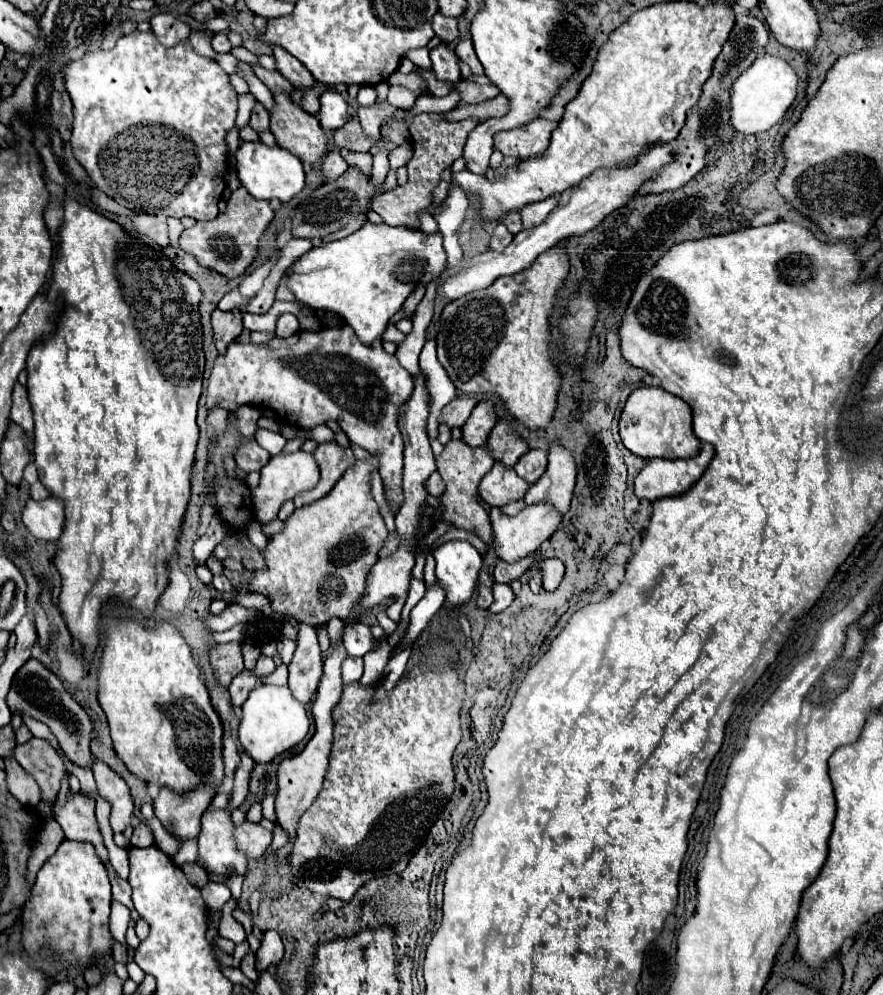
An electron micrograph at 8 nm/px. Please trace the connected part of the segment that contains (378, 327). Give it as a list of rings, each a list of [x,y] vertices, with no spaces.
[[[366,223],[356,233],[332,243],[322,243],[320,247],[312,247],[308,253],[298,257],[290,267],[286,287],[300,303],[312,307],[314,311],[326,309],[338,313],[344,319],[344,323],[348,323],[354,329],[354,333],[364,345],[372,345],[374,341],[382,339],[390,323],[390,317],[404,305],[412,289],[418,283],[428,285],[438,273],[444,271],[444,265],[446,265],[446,253],[442,249],[440,233],[424,235],[422,231],[412,231],[406,227],[390,227],[386,223],[380,225]]]

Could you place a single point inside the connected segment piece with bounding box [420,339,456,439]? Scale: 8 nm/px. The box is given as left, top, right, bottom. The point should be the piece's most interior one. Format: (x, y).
(441, 390)

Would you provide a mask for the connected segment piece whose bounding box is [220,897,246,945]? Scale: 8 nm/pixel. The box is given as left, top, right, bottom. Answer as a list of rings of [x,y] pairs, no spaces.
[[[232,897],[232,899],[222,907],[220,935],[222,935],[222,937],[226,937],[226,939],[230,939],[230,941],[234,941],[234,943],[238,945],[238,943],[242,943],[242,941],[246,939],[246,935],[244,935],[242,925],[232,917],[232,911],[236,909],[236,903],[238,903],[238,901]]]

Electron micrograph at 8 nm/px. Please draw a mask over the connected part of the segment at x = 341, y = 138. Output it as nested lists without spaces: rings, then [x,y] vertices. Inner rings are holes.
[[[350,119],[342,129],[338,129],[334,133],[334,143],[338,147],[344,147],[348,151],[368,151],[372,147],[370,139],[364,137],[362,133],[362,127],[358,123],[358,119]]]

